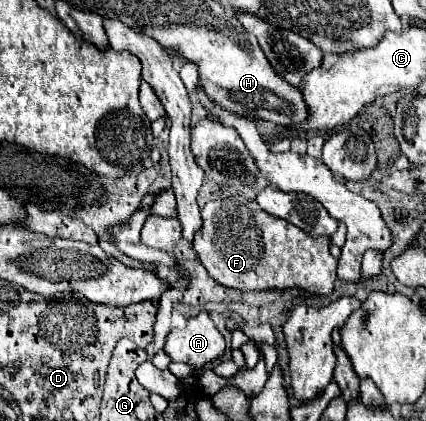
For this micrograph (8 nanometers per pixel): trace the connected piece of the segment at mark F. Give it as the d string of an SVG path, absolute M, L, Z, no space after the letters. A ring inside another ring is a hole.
M250 200L250 208L244 206L244 202L228 204L228 228L200 228L194 234L192 244L194 244L194 250L200 258L200 262L208 270L208 274L216 282L230 286L230 288L238 288L238 290L280 288L280 290L286 290L286 288L298 286L298 288L312 292L312 294L330 294L332 288L334 288L338 260L332 258L332 254L328 252L330 238L308 236L306 232L302 232L294 224L288 224L288 222L276 218L276 216L262 212L258 208L256 200Z

